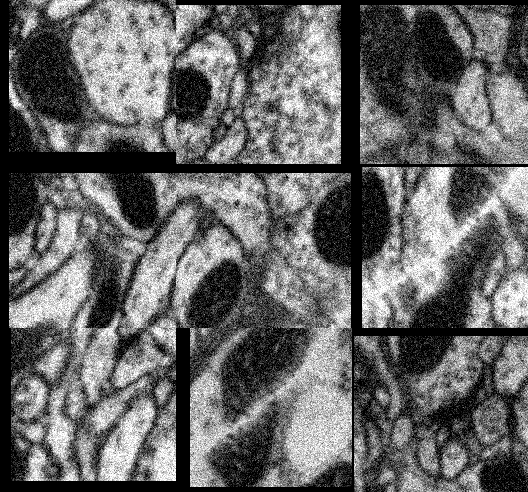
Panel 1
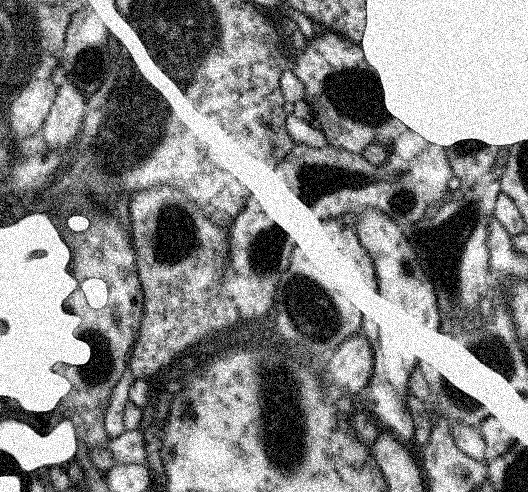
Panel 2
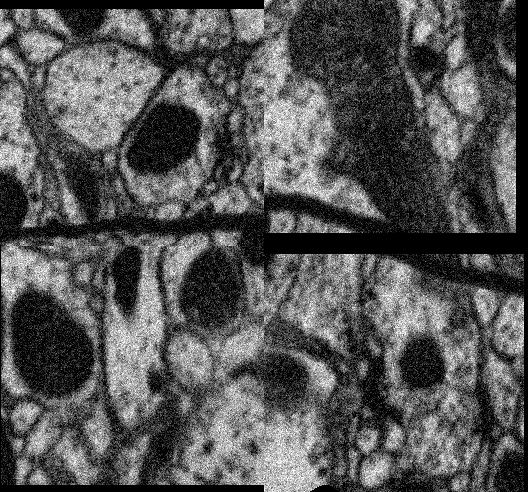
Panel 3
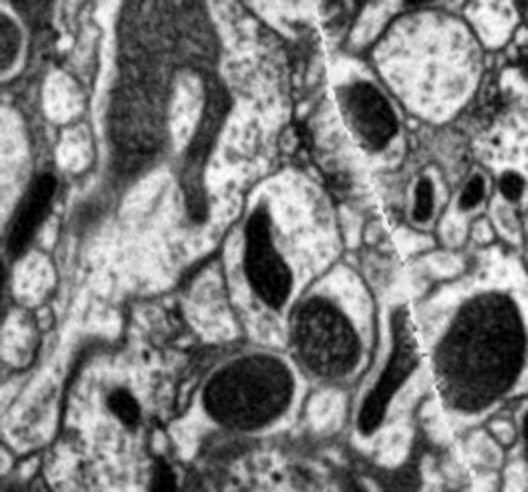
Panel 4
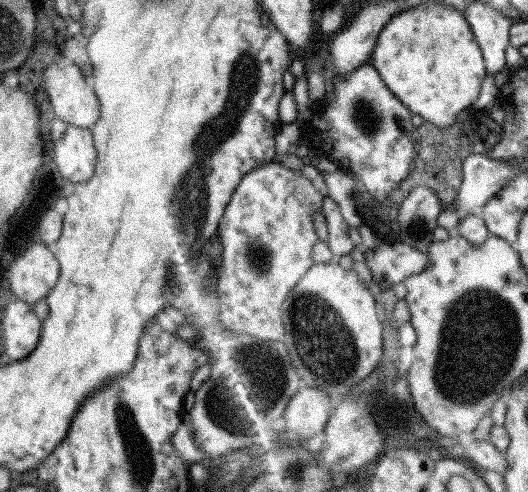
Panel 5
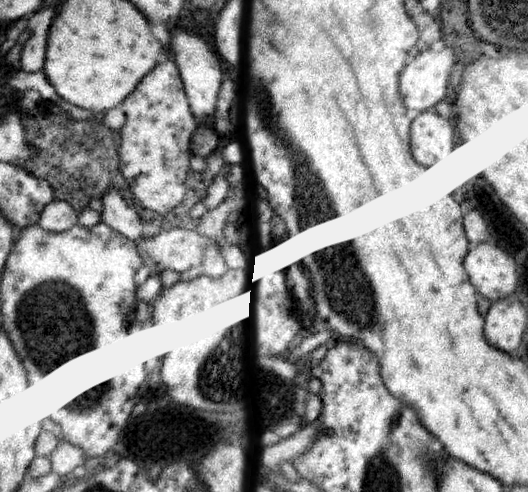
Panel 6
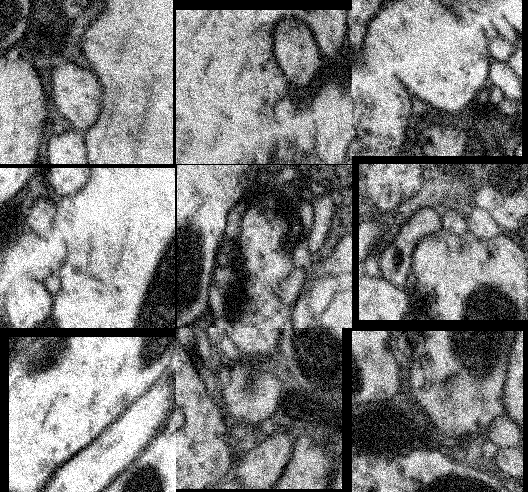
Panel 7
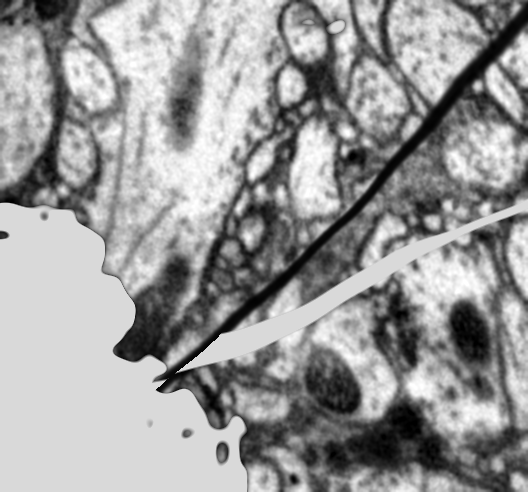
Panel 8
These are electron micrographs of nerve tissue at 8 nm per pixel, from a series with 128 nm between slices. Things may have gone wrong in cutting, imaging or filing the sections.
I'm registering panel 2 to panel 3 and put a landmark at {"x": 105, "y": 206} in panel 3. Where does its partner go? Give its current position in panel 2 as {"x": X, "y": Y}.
{"x": 435, "y": 168}

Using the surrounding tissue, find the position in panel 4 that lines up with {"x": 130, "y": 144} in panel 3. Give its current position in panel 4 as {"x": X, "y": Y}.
{"x": 393, "y": 116}

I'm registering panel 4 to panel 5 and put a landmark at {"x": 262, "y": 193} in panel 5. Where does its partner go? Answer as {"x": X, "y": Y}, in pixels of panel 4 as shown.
{"x": 266, "y": 207}

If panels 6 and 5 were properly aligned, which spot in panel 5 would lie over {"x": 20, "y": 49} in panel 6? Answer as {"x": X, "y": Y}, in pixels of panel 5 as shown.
{"x": 507, "y": 60}

